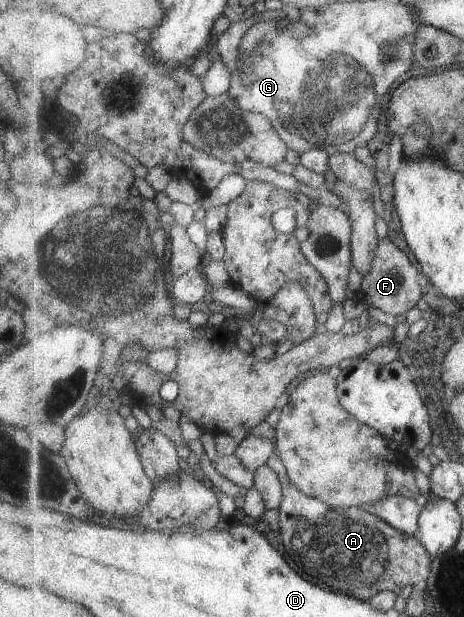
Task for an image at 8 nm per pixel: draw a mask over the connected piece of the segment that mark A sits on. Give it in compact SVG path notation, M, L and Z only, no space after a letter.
M277 451L267 465L283 484L283 501L278 510L282 543L289 563L304 578L363 601L370 601L377 593L387 590L400 595L405 585L414 586L428 579L434 558L419 537L403 533L370 510L333 507L303 493L288 479L284 461Z

